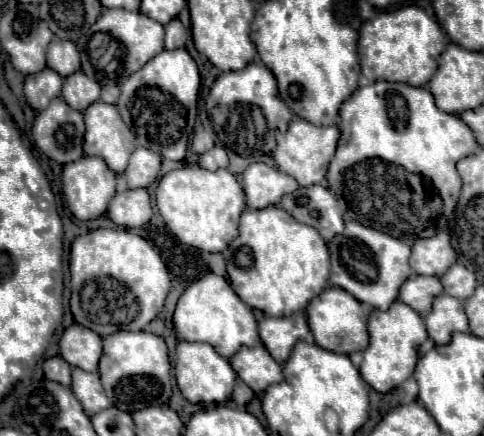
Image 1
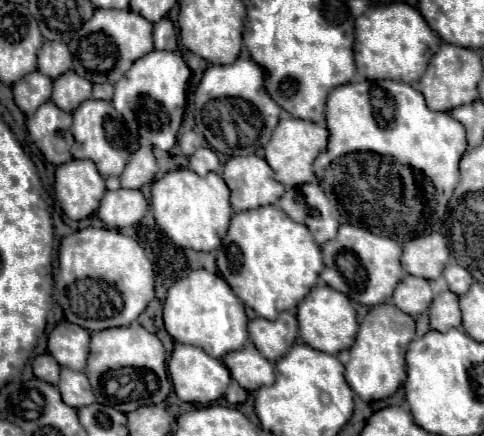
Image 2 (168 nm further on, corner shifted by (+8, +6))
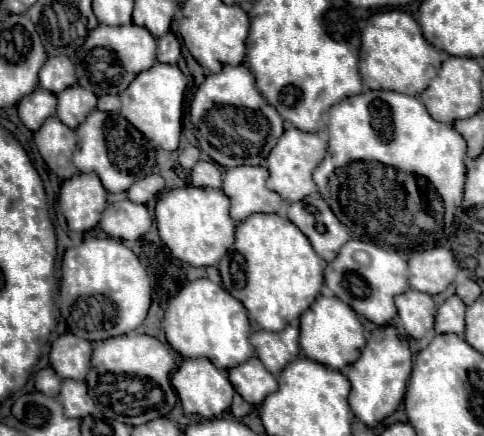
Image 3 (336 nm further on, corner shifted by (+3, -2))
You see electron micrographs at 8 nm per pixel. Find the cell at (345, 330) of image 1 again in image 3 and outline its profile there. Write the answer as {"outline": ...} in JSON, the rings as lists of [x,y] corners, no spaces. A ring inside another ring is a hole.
{"outline":[[[317,296],[317,300],[301,314],[301,352],[309,360],[317,360],[319,364],[331,368],[331,370],[341,370],[347,364],[353,364],[357,356],[361,354],[361,348],[365,346],[365,336],[363,336],[363,324],[359,316],[349,308],[345,302],[337,298],[325,298]]]}

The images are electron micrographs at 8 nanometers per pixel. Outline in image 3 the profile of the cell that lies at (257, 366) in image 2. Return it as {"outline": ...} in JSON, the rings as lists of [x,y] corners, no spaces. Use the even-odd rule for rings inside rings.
{"outline":[[[251,358],[245,364],[231,368],[227,374],[235,390],[243,396],[243,400],[253,406],[259,406],[267,394],[277,390],[275,376],[269,370],[265,370],[261,360],[257,358]]]}

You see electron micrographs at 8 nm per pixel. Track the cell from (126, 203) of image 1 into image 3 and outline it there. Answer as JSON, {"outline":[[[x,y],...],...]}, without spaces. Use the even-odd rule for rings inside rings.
{"outline":[[[123,200],[105,208],[99,226],[111,238],[133,242],[149,232],[151,216],[143,204]]]}

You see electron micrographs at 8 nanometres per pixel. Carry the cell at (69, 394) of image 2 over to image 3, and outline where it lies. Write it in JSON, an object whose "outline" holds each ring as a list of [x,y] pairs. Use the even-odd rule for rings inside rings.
{"outline":[[[63,380],[59,402],[65,408],[65,416],[69,418],[85,418],[95,410],[95,404],[87,394],[85,382],[77,380]]]}

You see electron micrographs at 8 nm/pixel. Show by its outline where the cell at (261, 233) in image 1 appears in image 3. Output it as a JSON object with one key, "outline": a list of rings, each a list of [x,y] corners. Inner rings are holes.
{"outline":[[[253,214],[237,224],[231,254],[229,268],[221,270],[223,286],[247,308],[249,318],[263,330],[281,332],[277,316],[285,322],[297,320],[323,286],[325,262],[315,254],[307,236],[293,222],[277,214]]]}

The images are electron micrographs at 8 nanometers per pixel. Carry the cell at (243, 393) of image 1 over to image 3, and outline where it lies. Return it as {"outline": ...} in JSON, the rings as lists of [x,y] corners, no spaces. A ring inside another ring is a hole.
{"outline":[[[235,394],[235,398],[233,398],[233,406],[231,406],[231,412],[233,412],[233,416],[235,418],[243,418],[243,416],[247,416],[249,412],[251,412],[251,404],[247,404],[239,394]]]}

